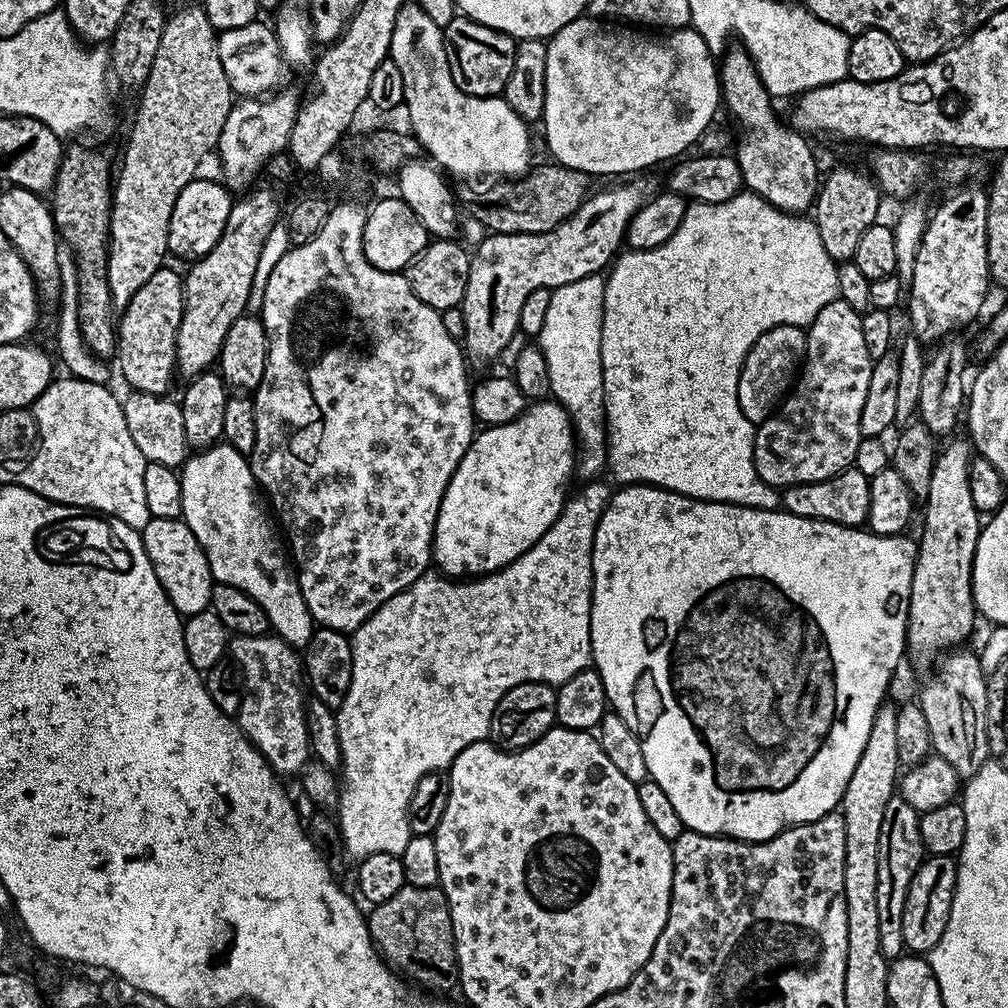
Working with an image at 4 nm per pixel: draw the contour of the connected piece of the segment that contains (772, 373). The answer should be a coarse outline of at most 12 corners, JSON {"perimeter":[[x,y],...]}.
{"perimeter":[[801,325],[750,346],[738,402],[753,426],[789,395],[807,341]]}

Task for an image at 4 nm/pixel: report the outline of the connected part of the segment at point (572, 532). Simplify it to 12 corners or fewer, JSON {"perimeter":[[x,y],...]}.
{"perimeter":[[607,499],[504,568],[429,570],[351,633],[349,857],[514,686],[592,664]]}

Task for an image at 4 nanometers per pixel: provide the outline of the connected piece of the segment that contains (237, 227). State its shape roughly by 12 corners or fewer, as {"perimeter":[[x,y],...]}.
{"perimeter":[[276,196],[233,203],[217,244],[184,281],[176,366],[217,363],[245,315]]}

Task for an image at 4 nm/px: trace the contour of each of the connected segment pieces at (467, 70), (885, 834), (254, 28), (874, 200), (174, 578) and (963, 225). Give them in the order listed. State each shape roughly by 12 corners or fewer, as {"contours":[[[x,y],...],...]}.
{"contours":[[[463,14],[443,29],[456,85],[500,96],[517,41]],[[890,798],[878,838],[878,943],[905,951],[902,910],[926,858],[920,818]],[[261,22],[216,37],[233,93],[264,98],[284,80],[275,31]],[[836,168],[814,219],[831,260],[851,261],[877,223],[882,193],[867,171]],[[151,518],[150,566],[181,617],[212,602],[212,571],[190,526]],[[988,192],[929,215],[906,288],[925,346],[984,308]]]}

